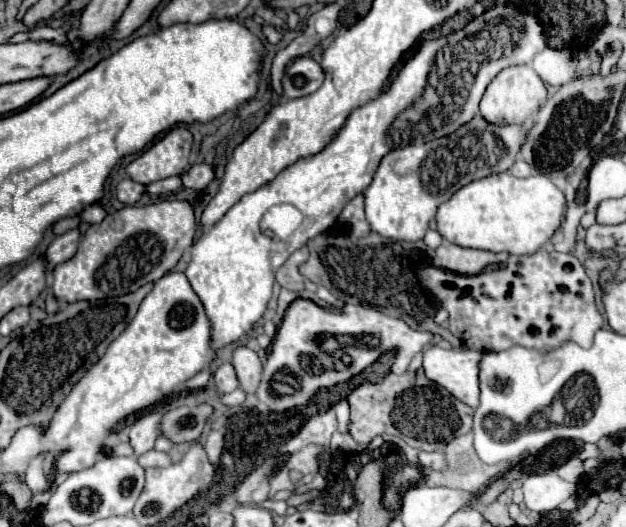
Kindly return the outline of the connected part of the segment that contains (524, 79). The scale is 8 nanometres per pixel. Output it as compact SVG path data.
M516 65L500 71L500 75L496 75L496 79L488 85L480 103L480 113L488 123L496 125L524 123L534 111L542 107L544 101L546 101L544 81L536 75L536 71L530 65Z

